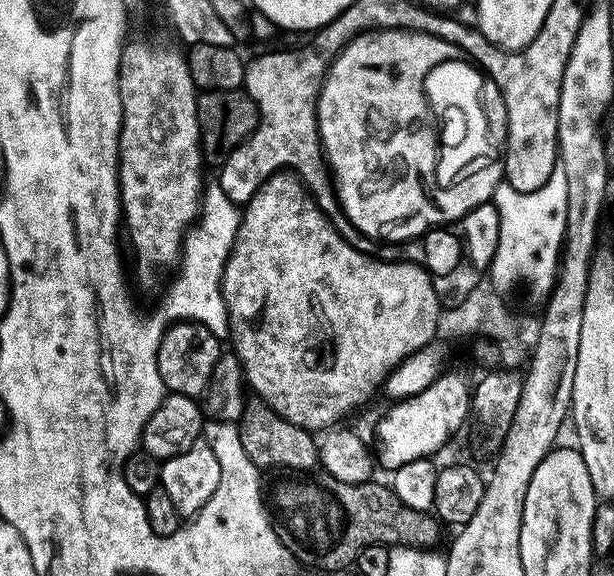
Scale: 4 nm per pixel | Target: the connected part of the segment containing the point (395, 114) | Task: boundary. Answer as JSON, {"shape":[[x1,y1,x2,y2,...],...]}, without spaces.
{"shape":[[369,30,355,36,351,41,345,42,341,46,340,54,337,55,332,68,328,70,328,75,324,79,324,88,320,91,320,101,316,106,316,120,320,125,320,140,324,148,324,154,328,161,331,174,334,176,334,186,340,201,340,206,344,208,344,214,364,235,371,239,386,243,404,243,412,239,415,235,420,235,424,230,439,228,441,225,455,224,456,220,462,216,470,214,475,207,481,203,489,202,493,198,493,190,501,182,502,175,499,170,489,169,484,174,473,173,470,179,456,179,454,183,440,183,438,171,440,171,440,161,446,157,446,139,444,139,444,129,442,129,442,119,436,109,428,107,428,79,432,73,438,73,448,67,448,73,452,77,458,73,458,69,465,67,469,60,464,51,455,43,448,43,438,36,427,35,420,31,413,30]]}

